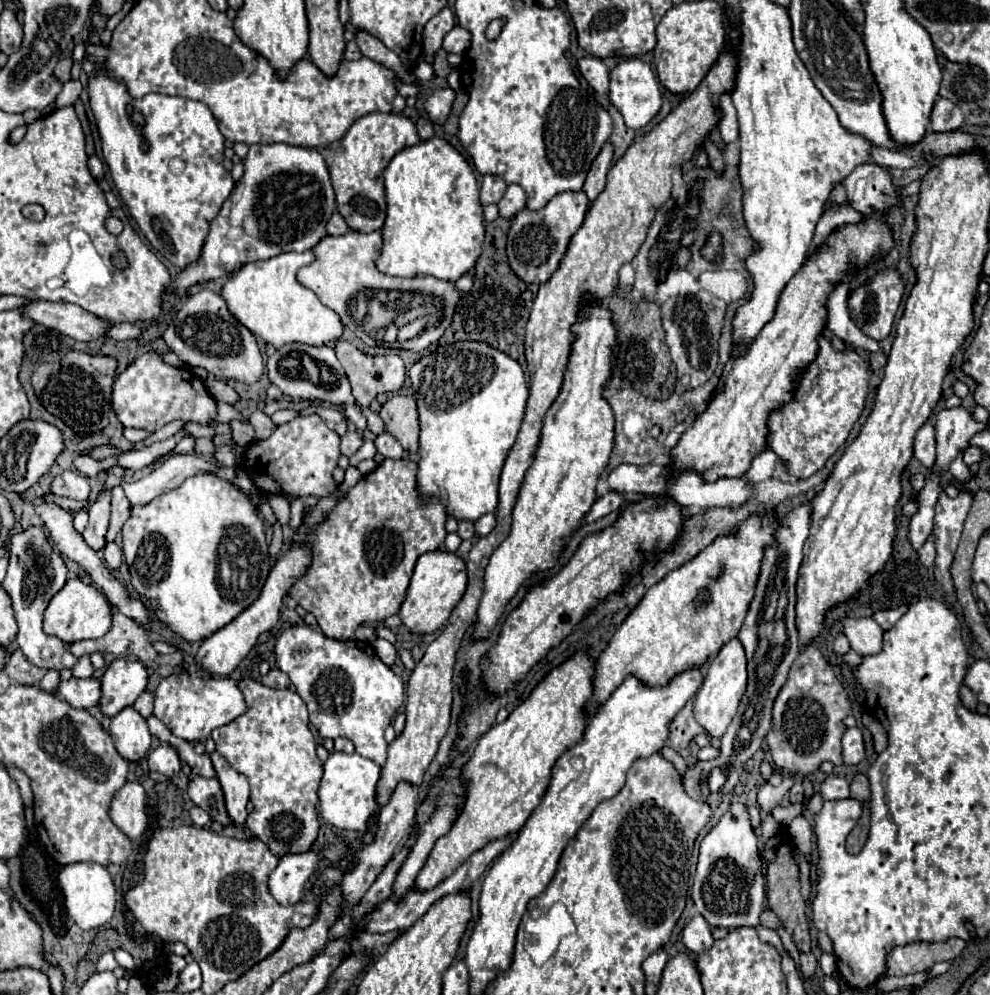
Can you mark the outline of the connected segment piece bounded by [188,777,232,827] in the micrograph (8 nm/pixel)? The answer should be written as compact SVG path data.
M194 777L188 785L188 797L192 799L194 805L204 809L212 821L222 823L222 827L230 827L232 819L228 817L226 805L224 805L224 793L218 783L218 779L204 779L204 777Z

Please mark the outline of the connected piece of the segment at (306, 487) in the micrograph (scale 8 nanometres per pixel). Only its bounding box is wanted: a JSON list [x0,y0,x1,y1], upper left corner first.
[242,415,340,497]

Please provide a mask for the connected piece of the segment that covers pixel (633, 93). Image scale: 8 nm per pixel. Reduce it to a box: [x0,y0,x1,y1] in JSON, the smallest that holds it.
[610,59,662,129]

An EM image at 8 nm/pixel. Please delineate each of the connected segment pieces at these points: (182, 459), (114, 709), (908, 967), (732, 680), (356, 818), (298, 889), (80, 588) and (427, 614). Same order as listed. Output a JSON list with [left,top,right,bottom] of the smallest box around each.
[[122,453,220,505],[100,659,148,717],[886,939,966,975],[694,639,746,739],[318,753,380,831],[268,849,322,905],[44,577,112,643],[400,551,468,633]]

